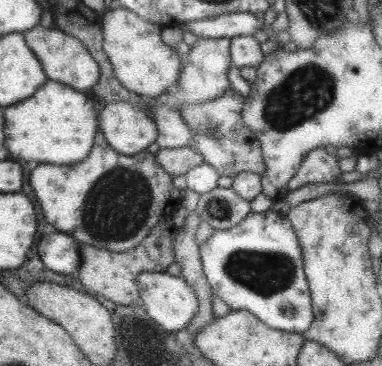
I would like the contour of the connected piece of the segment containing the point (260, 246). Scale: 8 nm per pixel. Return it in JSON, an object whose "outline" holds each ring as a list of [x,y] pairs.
{"outline":[[[267,209],[263,214],[248,212],[241,222],[226,230],[215,229],[211,237],[199,244],[199,259],[212,292],[229,307],[230,311],[251,312],[263,324],[283,332],[305,332],[313,322],[310,290],[303,272],[301,247],[286,215],[277,215]]]}

